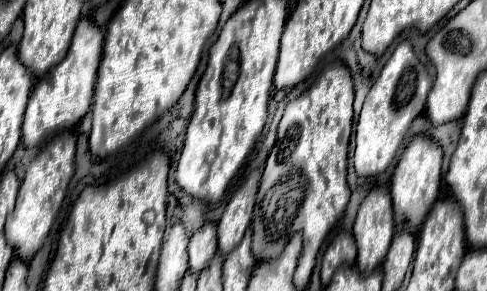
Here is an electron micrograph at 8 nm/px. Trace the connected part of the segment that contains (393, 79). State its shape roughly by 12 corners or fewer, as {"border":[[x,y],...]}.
{"border":[[401,41],[367,93],[353,167],[389,167],[431,77]]}

